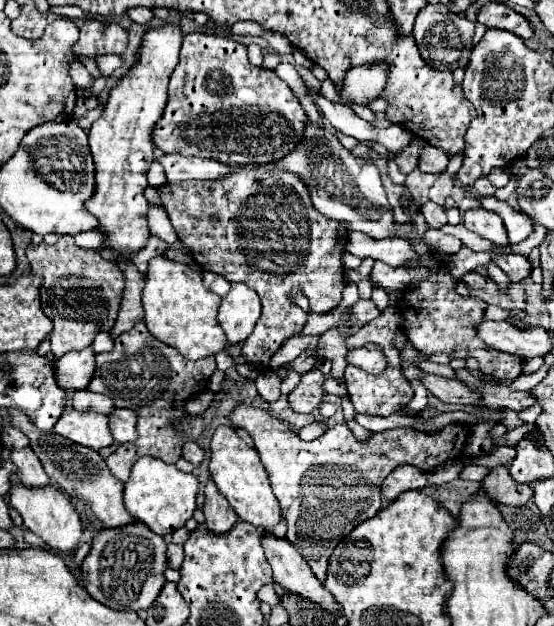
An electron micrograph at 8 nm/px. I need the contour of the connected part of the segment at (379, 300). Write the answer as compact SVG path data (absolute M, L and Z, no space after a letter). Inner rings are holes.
M375 288L373 290L373 304L379 308L379 312L383 312L383 310L387 310L391 304L389 304L389 296L385 294L385 290L381 290L381 288Z

